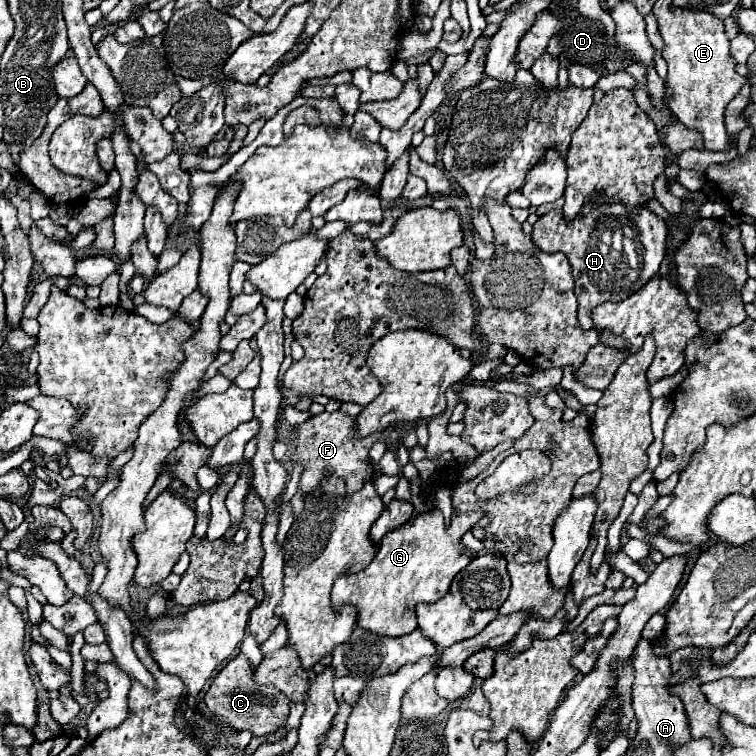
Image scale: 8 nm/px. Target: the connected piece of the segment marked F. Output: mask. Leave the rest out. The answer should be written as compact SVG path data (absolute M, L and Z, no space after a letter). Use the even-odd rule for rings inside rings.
M333 411L333 413L319 413L309 417L305 423L295 427L295 435L297 435L297 445L293 451L293 465L299 463L303 467L301 473L301 481L299 481L299 491L303 493L303 497L307 497L309 493L313 493L313 489L317 489L319 481L325 477L325 471L331 471L333 475L341 477L345 481L345 491L355 493L357 489L361 489L365 485L365 481L371 481L371 477L375 475L375 467L369 459L369 449L375 441L379 441L379 433L373 433L369 437L357 439L353 435L353 417L341 413L341 411Z

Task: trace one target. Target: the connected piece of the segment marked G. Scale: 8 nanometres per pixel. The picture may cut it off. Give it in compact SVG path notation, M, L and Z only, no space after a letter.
M439 509L421 513L419 517L415 517L415 521L401 525L399 529L387 533L387 537L383 537L383 541L379 543L377 555L373 557L373 561L359 573L349 573L343 575L335 581L333 591L331 591L331 603L333 609L339 611L343 609L343 605L353 605L357 609L357 627L375 633L375 635L383 635L383 637L401 637L407 635L411 631L417 629L417 619L415 619L415 605L417 603L433 603L439 601L447 591L449 585L453 581L453 577L475 557L473 551L467 551L461 545L461 537L475 527L475 523L483 517L483 511L473 511L473 513L453 513L451 525L445 527L443 525L443 515Z

